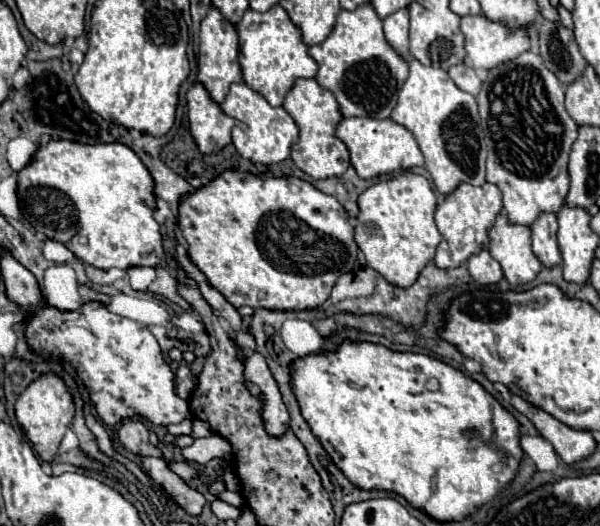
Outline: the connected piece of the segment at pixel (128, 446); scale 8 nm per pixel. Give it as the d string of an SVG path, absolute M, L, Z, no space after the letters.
M130 419L130 421L124 421L118 429L118 439L120 443L124 445L126 451L130 451L132 455L136 457L144 457L144 455L150 455L150 457L162 457L160 449L150 445L148 441L148 435L150 431L144 427L142 421L136 421L136 419Z

